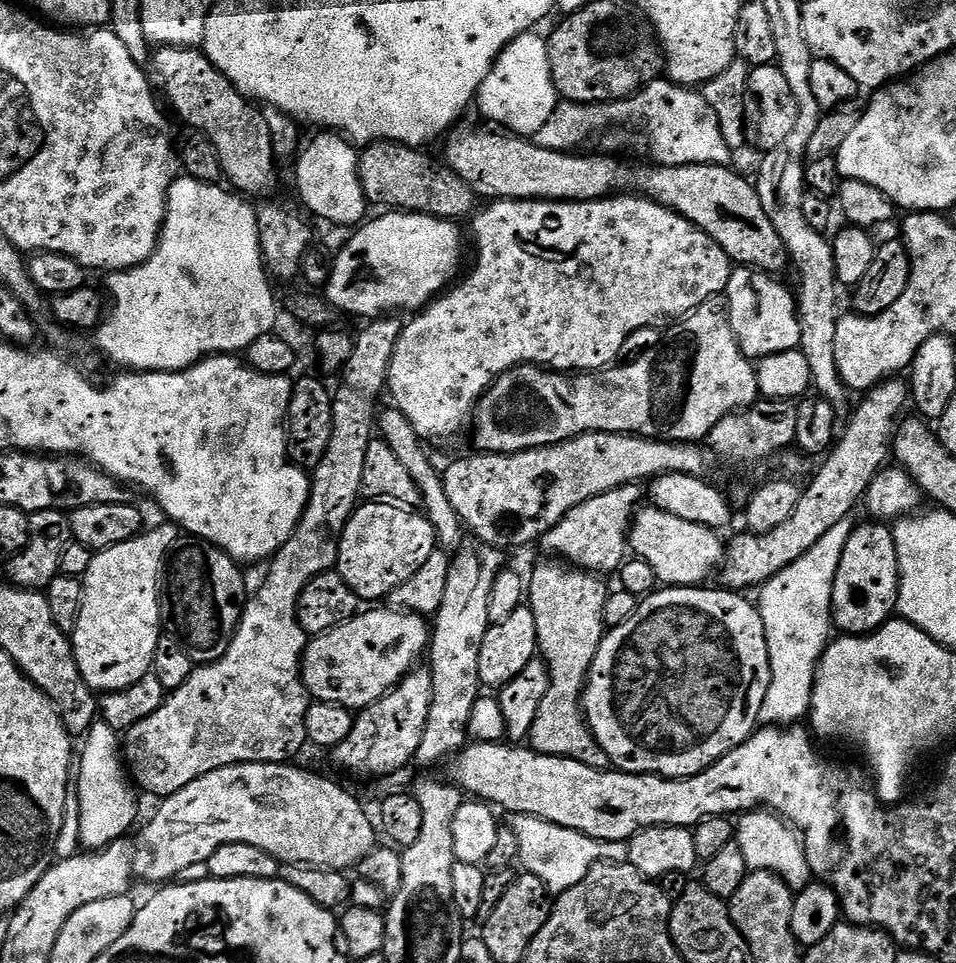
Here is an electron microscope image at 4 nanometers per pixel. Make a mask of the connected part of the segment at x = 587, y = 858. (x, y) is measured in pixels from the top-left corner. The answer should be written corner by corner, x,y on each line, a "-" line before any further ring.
512,814
507,819
507,827
512,828
518,837
518,860
519,863
524,863
523,871
527,875
537,876
543,884
547,884
549,893
559,894
578,886
578,882
586,878
595,864
627,861
627,843
595,840
578,830
558,826
530,814

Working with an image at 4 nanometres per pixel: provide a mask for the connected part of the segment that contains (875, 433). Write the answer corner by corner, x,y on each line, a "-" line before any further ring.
889,378
876,385
856,408
848,429
843,429
834,447
827,453
824,465
811,477
812,485
805,487
798,498
798,506
778,530
766,534
743,534
736,536
727,545
722,567
718,576
724,579
723,587
728,590
755,589
774,578
786,566
798,562
822,534
826,534
838,522
849,519
858,505
868,495
868,487
879,472
889,463
894,448
894,437
901,419
900,411
910,400
910,388
903,379

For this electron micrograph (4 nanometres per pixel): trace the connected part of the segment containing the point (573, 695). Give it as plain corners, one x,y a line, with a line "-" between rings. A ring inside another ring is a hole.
556,558
545,561
533,570
532,580
530,576
527,581
526,604
538,625
538,656
548,665
550,688
546,690
546,698
542,698
542,706
538,706
527,743
541,756
561,756
582,762
582,766
607,769
608,755
598,746
584,718
582,697
598,646
604,641
604,607
610,588
595,572
569,566

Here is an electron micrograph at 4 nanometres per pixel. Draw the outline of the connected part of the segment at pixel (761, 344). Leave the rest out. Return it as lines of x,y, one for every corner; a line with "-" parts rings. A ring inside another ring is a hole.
737,267
728,280
726,289
726,303
730,326
736,335
738,346
749,358
763,358
776,355
779,352
799,349
800,346
800,318
796,315
795,295
784,284
779,284
775,275
759,271
755,268

